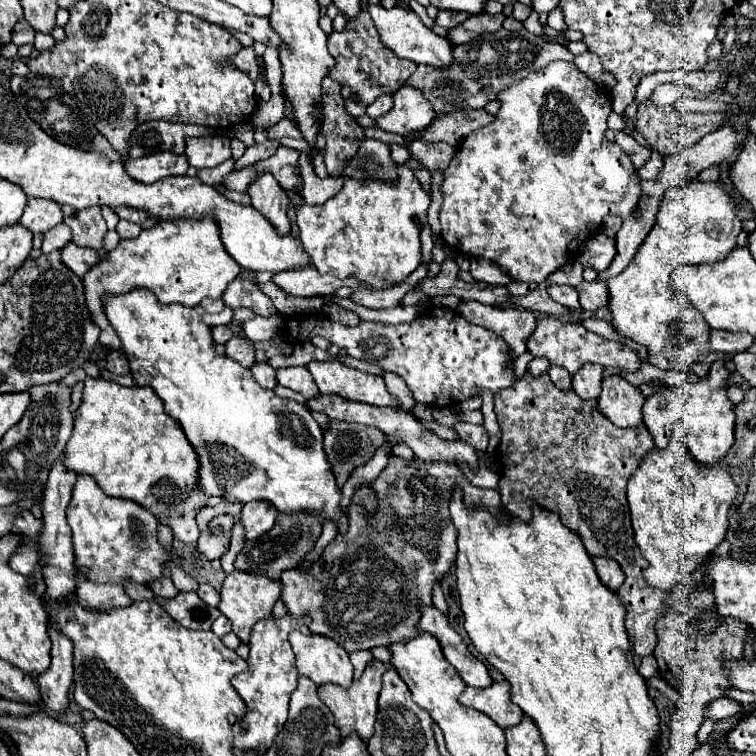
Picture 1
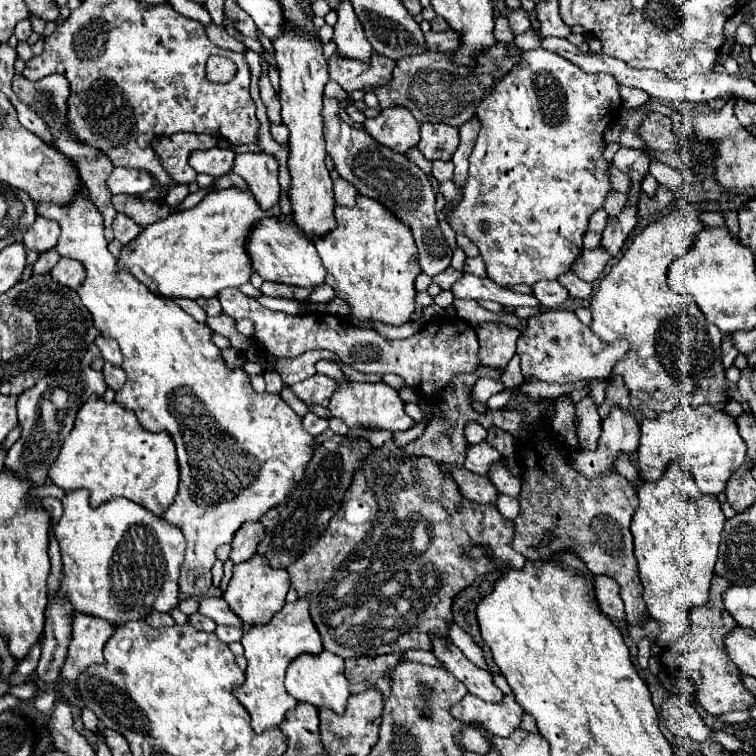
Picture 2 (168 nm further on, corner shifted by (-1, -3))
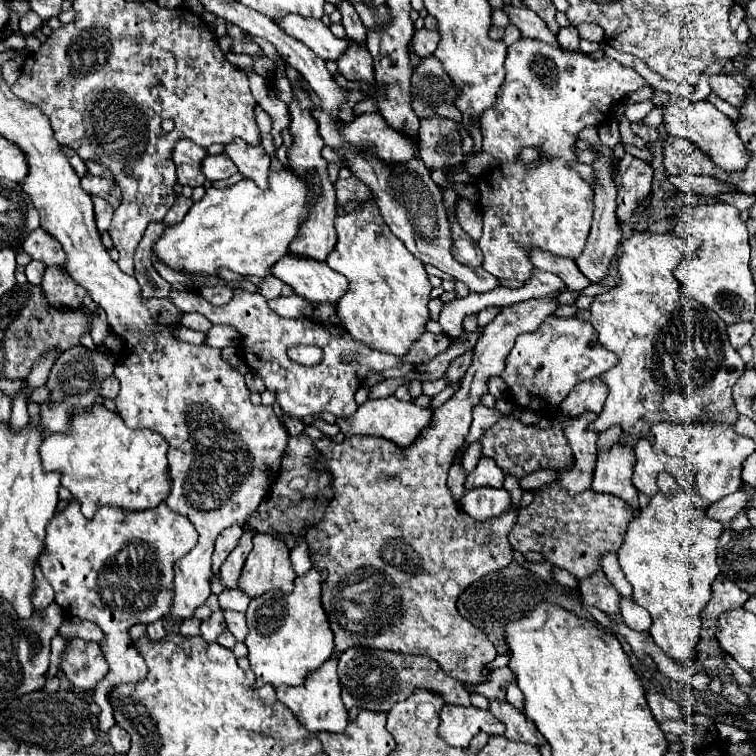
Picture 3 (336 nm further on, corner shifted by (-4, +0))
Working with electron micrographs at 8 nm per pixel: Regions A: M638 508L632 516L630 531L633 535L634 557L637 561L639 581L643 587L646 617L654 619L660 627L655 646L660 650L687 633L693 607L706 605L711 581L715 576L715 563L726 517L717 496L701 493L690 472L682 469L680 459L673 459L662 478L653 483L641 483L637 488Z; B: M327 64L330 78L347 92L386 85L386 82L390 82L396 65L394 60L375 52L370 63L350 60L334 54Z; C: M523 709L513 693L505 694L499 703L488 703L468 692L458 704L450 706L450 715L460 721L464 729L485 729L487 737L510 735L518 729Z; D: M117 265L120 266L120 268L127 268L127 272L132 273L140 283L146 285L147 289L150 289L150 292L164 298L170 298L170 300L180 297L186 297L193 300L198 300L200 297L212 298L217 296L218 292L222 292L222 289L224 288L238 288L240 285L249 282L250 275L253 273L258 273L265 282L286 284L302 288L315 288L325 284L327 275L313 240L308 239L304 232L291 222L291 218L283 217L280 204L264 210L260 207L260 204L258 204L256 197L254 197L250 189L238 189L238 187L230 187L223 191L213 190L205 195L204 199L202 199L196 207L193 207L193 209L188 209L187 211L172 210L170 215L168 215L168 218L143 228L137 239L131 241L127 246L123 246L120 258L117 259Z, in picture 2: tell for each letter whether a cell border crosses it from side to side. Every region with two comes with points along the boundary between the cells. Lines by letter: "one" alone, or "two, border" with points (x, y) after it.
A: one
B: one
C: one
D: two, border (283, 217), (263, 217), (246, 237), (245, 249), (255, 272)

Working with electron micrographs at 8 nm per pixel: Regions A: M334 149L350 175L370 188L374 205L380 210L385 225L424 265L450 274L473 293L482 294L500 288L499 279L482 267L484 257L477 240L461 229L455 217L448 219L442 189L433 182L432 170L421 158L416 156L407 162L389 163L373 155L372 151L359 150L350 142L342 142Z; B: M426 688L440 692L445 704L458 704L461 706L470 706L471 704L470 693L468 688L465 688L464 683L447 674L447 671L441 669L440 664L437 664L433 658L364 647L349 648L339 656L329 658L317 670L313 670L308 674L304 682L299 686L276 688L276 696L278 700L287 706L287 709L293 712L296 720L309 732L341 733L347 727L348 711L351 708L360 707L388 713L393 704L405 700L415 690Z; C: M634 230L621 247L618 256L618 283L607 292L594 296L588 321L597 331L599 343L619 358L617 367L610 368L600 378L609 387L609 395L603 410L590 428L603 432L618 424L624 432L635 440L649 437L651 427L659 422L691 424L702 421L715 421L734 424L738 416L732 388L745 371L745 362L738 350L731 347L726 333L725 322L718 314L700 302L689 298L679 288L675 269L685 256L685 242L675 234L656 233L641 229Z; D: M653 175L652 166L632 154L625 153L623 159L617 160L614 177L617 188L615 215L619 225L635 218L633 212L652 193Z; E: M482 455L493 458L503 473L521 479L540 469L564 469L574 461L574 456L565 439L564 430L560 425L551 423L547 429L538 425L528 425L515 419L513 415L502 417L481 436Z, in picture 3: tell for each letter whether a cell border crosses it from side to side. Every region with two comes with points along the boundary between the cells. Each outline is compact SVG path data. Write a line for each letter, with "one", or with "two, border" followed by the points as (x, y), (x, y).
A: two, border (450, 219), (452, 254), (462, 263), (481, 267)
B: two, border (338, 656), (336, 671), (341, 689), (340, 697), (347, 711)
C: one
D: one
E: one

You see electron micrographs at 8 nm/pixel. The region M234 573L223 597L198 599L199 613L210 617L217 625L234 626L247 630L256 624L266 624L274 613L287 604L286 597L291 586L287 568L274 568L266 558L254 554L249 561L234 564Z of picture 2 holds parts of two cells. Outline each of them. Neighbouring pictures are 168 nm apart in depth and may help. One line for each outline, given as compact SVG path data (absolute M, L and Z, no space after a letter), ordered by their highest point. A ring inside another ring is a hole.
M254 554L249 561L234 564L234 573L228 583L223 599L234 611L235 616L243 622L243 630L253 628L256 624L266 624L274 613L287 604L286 597L291 586L287 568L274 568L266 558Z
M203 597L198 599L199 613L210 617L217 625L234 626L243 628L243 622L235 616L234 611L227 605L223 597Z

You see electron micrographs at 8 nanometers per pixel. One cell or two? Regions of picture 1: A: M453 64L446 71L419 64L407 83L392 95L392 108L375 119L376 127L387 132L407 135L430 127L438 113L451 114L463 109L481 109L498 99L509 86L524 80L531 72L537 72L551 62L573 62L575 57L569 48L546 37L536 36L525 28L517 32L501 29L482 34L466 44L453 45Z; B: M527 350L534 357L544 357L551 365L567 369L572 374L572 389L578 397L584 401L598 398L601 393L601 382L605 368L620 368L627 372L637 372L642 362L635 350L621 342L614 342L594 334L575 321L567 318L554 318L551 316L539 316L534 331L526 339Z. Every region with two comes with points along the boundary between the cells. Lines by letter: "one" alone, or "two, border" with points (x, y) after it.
A: two, border (406, 84), (416, 88), (429, 102), (436, 114)
B: two, border (604, 368), (600, 364), (587, 361), (572, 374)

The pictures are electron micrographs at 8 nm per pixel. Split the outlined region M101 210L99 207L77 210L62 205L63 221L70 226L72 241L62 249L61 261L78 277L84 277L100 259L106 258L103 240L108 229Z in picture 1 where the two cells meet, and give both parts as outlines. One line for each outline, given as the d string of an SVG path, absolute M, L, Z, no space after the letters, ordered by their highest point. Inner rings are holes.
M62 205L63 221L66 226L70 226L73 243L97 250L100 259L106 258L103 240L108 231L101 210L99 207L77 210L71 206Z
M71 241L62 249L61 261L78 277L84 277L100 261L100 254L93 248L77 246Z

